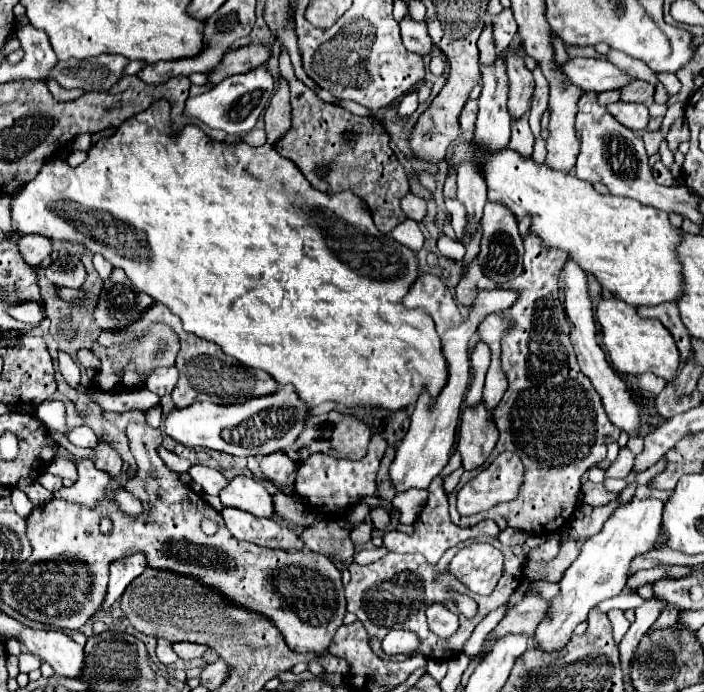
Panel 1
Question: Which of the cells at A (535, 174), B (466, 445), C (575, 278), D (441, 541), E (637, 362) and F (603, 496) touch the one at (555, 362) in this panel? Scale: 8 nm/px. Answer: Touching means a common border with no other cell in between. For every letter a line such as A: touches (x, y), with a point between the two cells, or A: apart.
A: touches (545, 246)
B: touches (495, 437)
C: touches (575, 352)
D: touches (453, 521)
E: apart
F: touches (580, 493)

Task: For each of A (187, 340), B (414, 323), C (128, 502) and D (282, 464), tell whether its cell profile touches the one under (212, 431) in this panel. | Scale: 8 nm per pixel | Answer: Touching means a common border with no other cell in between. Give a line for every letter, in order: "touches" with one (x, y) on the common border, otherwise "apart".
A: touches (227, 404)
B: touches (296, 394)
C: apart
D: touches (271, 453)

